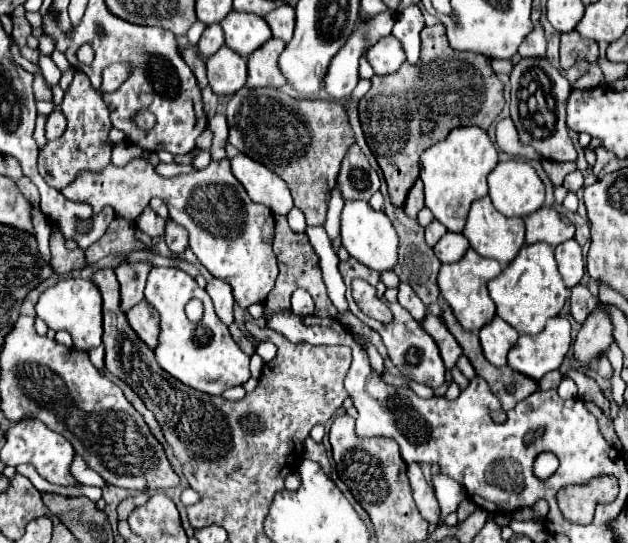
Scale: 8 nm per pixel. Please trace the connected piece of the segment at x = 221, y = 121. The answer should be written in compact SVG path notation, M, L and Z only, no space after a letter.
M215 115L209 119L209 129L213 133L211 149L211 159L219 161L225 159L225 145L229 139L229 125L227 125L227 117L225 115Z

